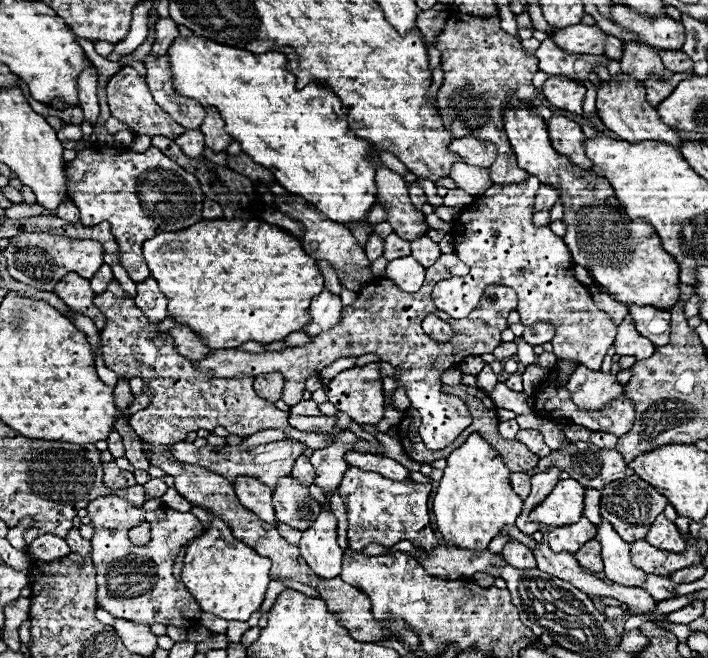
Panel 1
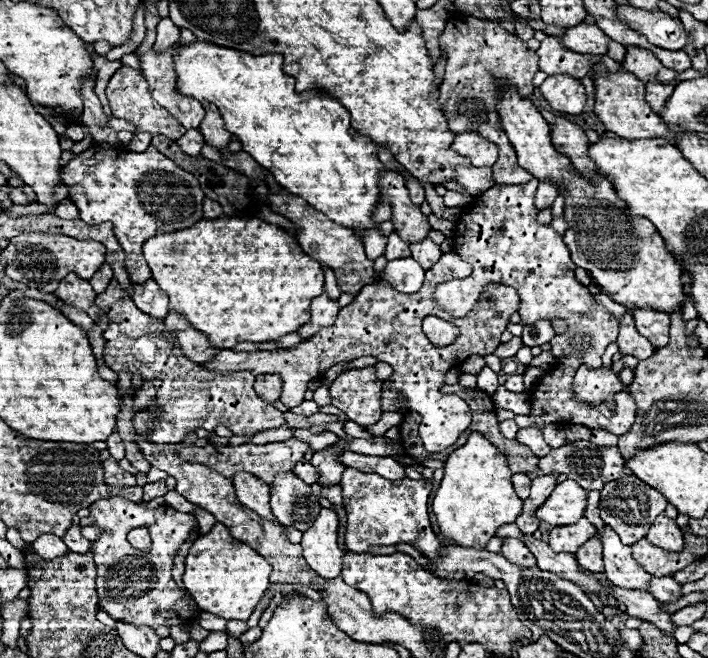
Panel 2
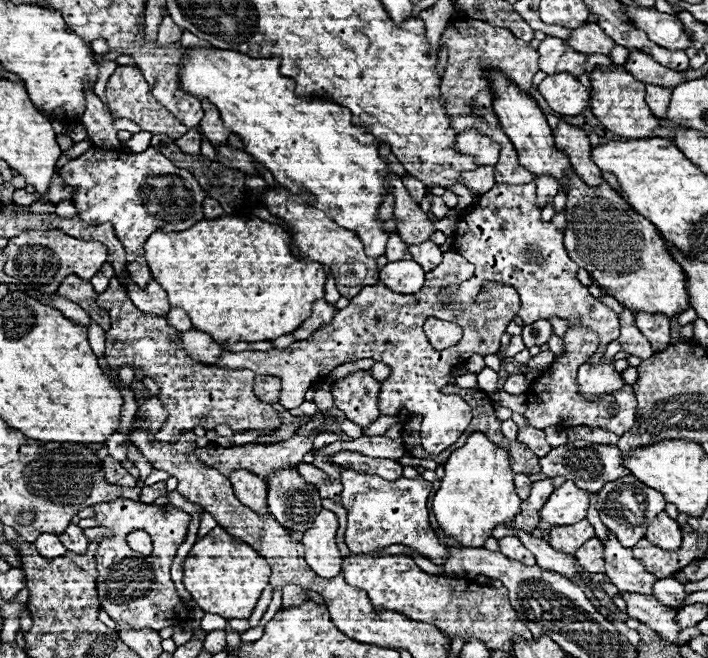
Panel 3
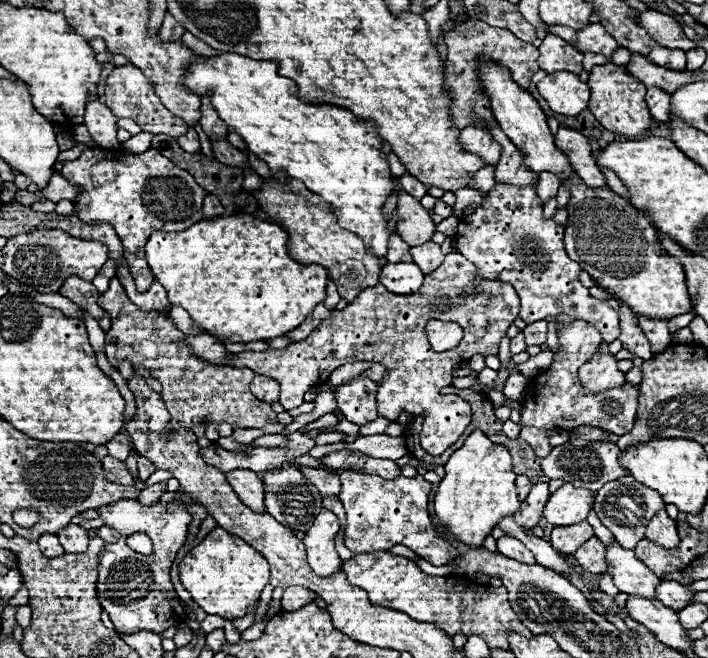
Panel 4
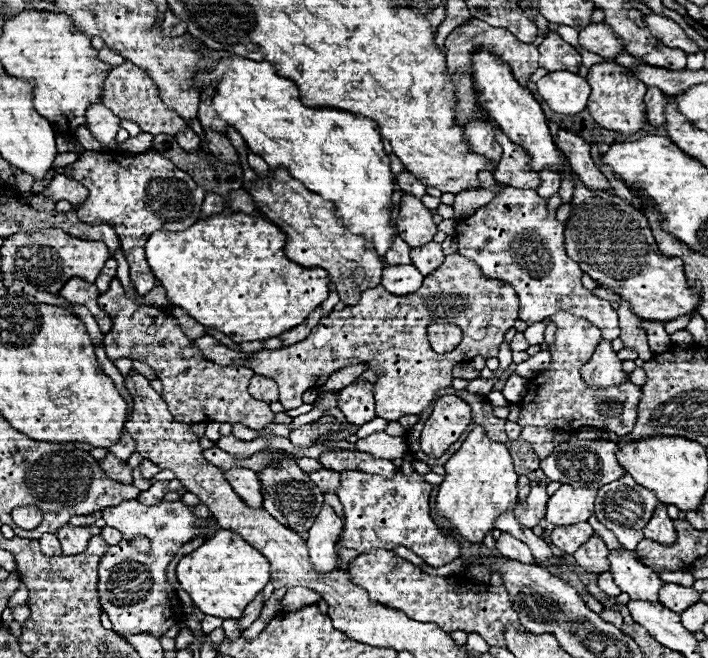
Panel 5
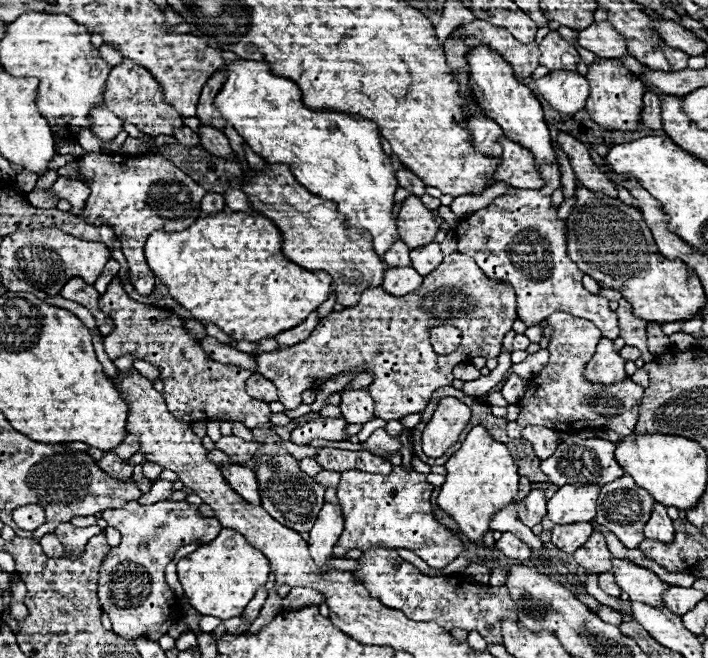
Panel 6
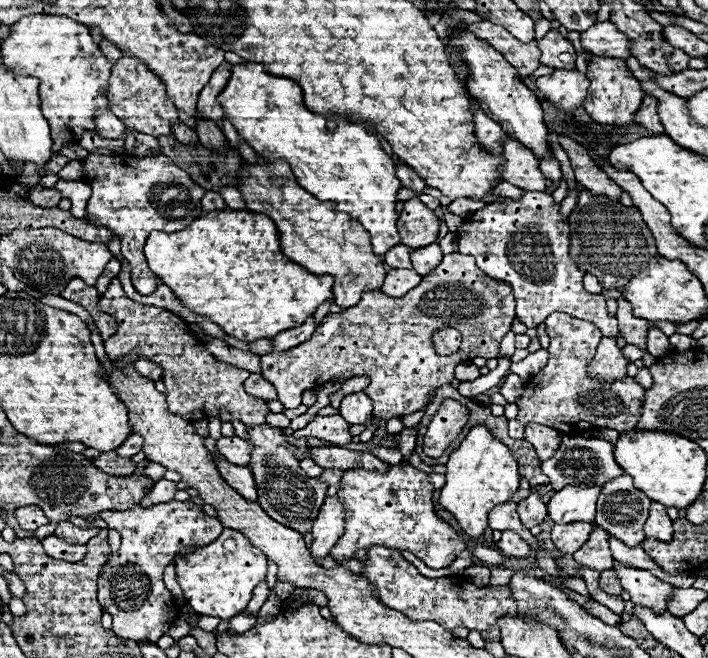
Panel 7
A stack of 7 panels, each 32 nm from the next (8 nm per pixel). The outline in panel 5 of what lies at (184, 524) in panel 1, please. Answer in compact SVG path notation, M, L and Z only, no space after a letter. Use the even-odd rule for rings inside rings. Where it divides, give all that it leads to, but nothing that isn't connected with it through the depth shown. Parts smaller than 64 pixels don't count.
M124 500L118 506L104 508L102 518L106 526L112 526L122 532L122 540L116 546L108 546L108 552L100 560L100 580L98 580L98 596L104 612L110 616L114 630L120 636L130 636L138 632L152 632L154 636L162 636L170 626L180 624L184 620L182 606L178 602L176 590L168 582L166 568L178 554L180 546L202 535L191 535L190 528L202 532L204 540L210 538L220 528L213 518L200 520L192 516L193 506L186 506L182 501L160 501L154 506L144 506L138 500ZM134 536L146 536L152 542L150 554L140 554L130 548L128 540Z

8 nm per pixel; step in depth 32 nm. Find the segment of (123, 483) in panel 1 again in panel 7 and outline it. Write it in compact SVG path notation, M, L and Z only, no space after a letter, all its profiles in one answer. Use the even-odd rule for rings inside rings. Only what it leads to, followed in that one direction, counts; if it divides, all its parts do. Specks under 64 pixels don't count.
M104 452L102 456L94 458L94 464L104 470L106 474L110 476L130 476L134 472L134 462L130 458L122 458L122 456L116 456L116 452Z

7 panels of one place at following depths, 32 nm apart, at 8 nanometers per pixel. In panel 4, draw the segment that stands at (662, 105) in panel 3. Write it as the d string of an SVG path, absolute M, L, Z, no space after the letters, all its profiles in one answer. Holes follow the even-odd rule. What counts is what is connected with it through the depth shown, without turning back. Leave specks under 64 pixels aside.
M648 86L646 92L646 102L650 108L650 114L656 122L666 122L668 120L668 106L670 106L670 94L662 88Z

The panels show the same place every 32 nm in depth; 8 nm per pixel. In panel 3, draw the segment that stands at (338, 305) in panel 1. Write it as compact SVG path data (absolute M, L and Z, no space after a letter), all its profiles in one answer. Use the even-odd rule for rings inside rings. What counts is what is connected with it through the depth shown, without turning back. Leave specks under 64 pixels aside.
M318 298L312 304L312 316L294 332L294 336L298 340L304 340L304 338L312 336L318 328L322 328L324 324L330 324L334 320L336 312L338 312L338 308L334 304L328 304L324 298Z

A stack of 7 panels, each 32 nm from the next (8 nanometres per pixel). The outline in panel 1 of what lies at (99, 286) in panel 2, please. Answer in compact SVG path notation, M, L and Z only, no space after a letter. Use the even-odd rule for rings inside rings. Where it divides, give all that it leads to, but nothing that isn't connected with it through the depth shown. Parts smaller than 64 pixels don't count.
M104 264L104 266L94 274L94 278L90 280L94 294L98 294L100 290L106 290L106 286L110 284L110 280L112 280L112 278L114 278L114 276L112 276L112 270L108 268L108 264Z

